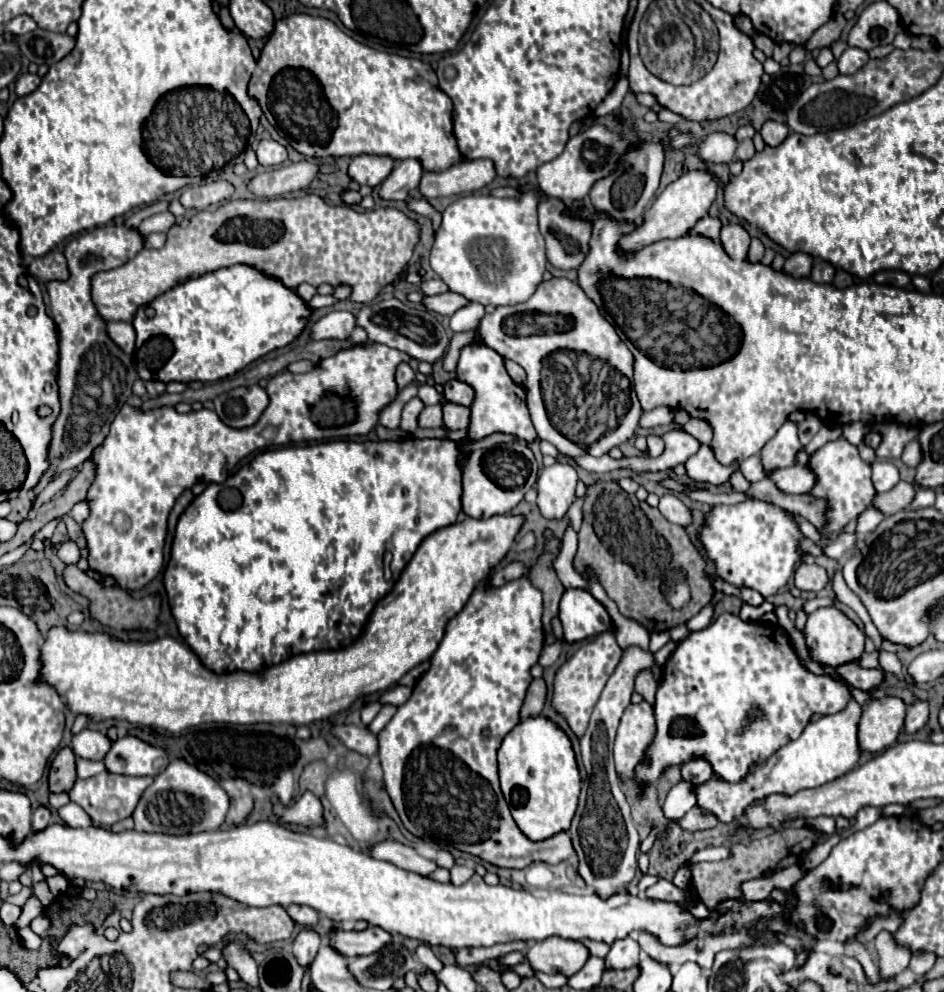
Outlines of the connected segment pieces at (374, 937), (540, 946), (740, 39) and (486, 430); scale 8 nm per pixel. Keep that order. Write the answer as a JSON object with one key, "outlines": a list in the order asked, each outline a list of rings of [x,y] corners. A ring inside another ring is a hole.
{"outlines":[[[[369,926],[367,930],[361,930],[361,932],[357,930],[331,932],[331,944],[335,944],[335,948],[339,948],[339,952],[343,952],[343,956],[347,958],[373,954],[391,942],[393,942],[393,936],[377,926]]],[[[551,936],[547,940],[533,942],[527,948],[525,958],[533,970],[539,970],[545,974],[561,972],[565,976],[573,976],[585,966],[589,958],[589,950],[577,940]]],[[[638,2],[634,17],[628,30],[627,49],[631,54],[631,66],[629,66],[629,88],[631,92],[639,94],[639,92],[649,92],[657,98],[657,102],[683,116],[685,120],[693,120],[693,122],[703,122],[703,120],[719,120],[723,116],[729,116],[729,114],[735,114],[743,108],[747,108],[755,94],[759,92],[759,86],[761,86],[761,76],[763,76],[763,64],[753,56],[753,50],[755,50],[755,44],[753,40],[739,32],[733,24],[733,16],[719,10],[719,8],[713,8],[709,6],[709,14],[719,30],[719,38],[721,38],[721,50],[719,50],[719,58],[713,66],[713,70],[703,76],[699,80],[699,84],[691,84],[687,88],[675,88],[673,84],[663,84],[663,80],[656,76],[651,76],[651,72],[647,70],[643,62],[639,60],[638,49],[638,24],[640,24],[649,4],[651,2]]],[[[471,344],[461,350],[457,364],[457,378],[467,382],[475,390],[475,400],[471,406],[471,420],[467,428],[469,440],[483,440],[491,434],[515,434],[519,440],[531,444],[537,440],[537,432],[531,424],[529,410],[525,404],[525,388],[517,386],[503,366],[503,358],[497,352],[491,352],[485,344]]]]}

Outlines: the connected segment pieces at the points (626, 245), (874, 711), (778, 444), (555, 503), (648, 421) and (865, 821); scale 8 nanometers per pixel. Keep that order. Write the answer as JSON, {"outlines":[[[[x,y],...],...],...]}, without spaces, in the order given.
{"outlines":[[[[693,170],[693,172],[687,172],[683,174],[679,180],[671,182],[657,198],[655,202],[651,204],[651,208],[643,214],[641,218],[641,224],[631,232],[631,234],[625,234],[617,248],[625,254],[633,254],[653,242],[659,242],[659,240],[667,240],[667,238],[681,238],[685,236],[695,224],[697,220],[701,220],[703,216],[707,216],[707,210],[711,208],[713,200],[715,200],[715,194],[717,194],[717,178],[713,178],[709,172],[703,172],[703,170]]],[[[887,696],[869,702],[857,724],[857,740],[863,752],[883,752],[889,748],[905,722],[905,704],[899,698]]],[[[787,420],[759,452],[759,458],[763,462],[763,472],[769,476],[779,468],[793,466],[801,450],[803,450],[803,444],[797,438],[797,424]]],[[[567,462],[547,466],[537,480],[537,506],[543,518],[559,520],[575,500],[577,472]]],[[[653,408],[649,412],[643,412],[639,426],[641,428],[653,428],[661,424],[673,424],[673,410],[671,408]]],[[[865,806],[861,808],[857,814],[855,814],[855,828],[867,828],[871,826],[877,818],[881,818],[881,808],[875,808],[875,806]]]]}

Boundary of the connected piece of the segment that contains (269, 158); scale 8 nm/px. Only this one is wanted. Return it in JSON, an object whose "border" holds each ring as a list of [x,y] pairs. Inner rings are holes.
{"border":[[[261,140],[257,146],[257,158],[259,158],[261,166],[275,168],[275,166],[281,166],[283,162],[287,162],[287,150],[285,150],[285,146],[281,146],[275,140]]]}

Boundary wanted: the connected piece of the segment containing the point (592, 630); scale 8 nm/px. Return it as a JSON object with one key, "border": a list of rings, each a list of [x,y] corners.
{"border":[[[565,590],[561,596],[561,624],[563,624],[563,638],[567,642],[579,642],[585,638],[591,638],[599,632],[605,632],[607,628],[613,630],[613,624],[607,618],[607,610],[587,592],[587,590]]]}

